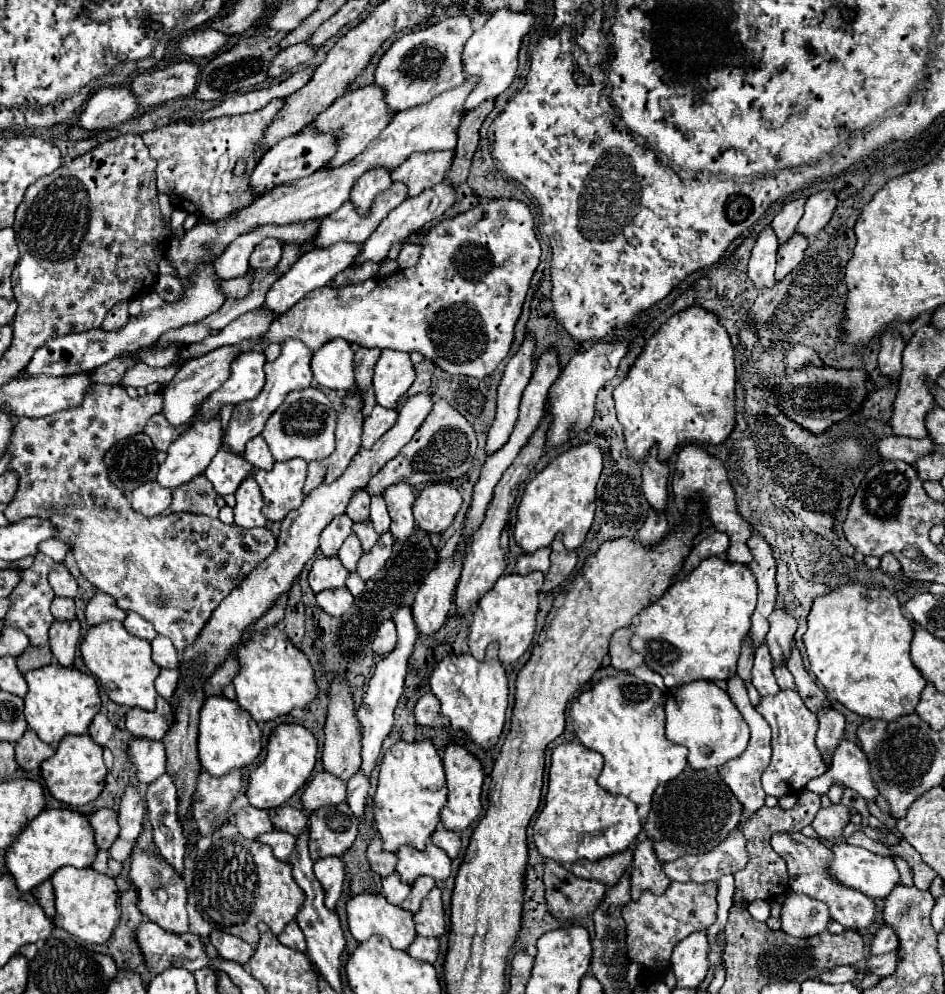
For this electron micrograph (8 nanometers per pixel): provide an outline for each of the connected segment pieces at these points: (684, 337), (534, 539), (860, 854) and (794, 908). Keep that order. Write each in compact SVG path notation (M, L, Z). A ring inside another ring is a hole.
M695 306L695 308L683 310L683 312L675 314L675 316L671 316L671 318L659 328L659 332L645 344L641 356L639 356L639 358L635 360L635 364L631 366L627 378L613 390L613 400L615 400L615 408L617 408L617 420L621 422L621 426L623 426L623 430L625 430L623 436L625 436L627 452L629 452L629 456L633 456L637 462L643 462L643 460L645 460L645 462L643 462L643 492L645 492L647 502L649 502L657 512L665 512L665 510L667 510L667 480L669 480L669 468L667 468L667 464L663 464L663 462L667 462L667 460L671 458L671 454L673 454L677 448L685 446L685 444L697 444L697 442L701 442L701 444L713 444L713 446L723 444L723 442L729 438L729 434L733 432L733 428L735 428L735 364L733 364L733 356L735 356L735 350L733 350L733 346L731 346L729 334L723 330L723 326L719 326L717 318L715 318L711 312ZM653 444L659 446L659 460L661 460L661 462L657 460L657 450L651 450L651 452L649 452L649 448L651 448Z
M593 442L571 448L559 454L543 472L539 472L523 492L517 510L515 542L525 554L533 554L539 548L549 548L555 534L563 532L567 550L577 550L593 524L595 514L595 486L603 470L603 456Z
M839 842L831 850L833 850L835 858L833 858L829 870L837 878L837 882L843 882L845 886L861 890L863 894L867 894L871 898L885 898L901 882L899 870L897 870L891 856L879 856L879 854L873 854L865 848L851 846L847 842Z
M791 890L787 892L787 900L785 900L783 910L781 910L781 928L785 934L795 936L795 938L809 938L809 936L823 932L827 928L829 920L831 920L831 916L827 914L827 906L823 902L807 898L803 894L795 894Z

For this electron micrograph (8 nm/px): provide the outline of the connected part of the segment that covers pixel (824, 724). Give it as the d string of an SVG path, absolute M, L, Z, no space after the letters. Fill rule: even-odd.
M823 710L817 714L819 718L819 734L817 748L821 754L833 756L839 742L845 738L845 718L837 710Z

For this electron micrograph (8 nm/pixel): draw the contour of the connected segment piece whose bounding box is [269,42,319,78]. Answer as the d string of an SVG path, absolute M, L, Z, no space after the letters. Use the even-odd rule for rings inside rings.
M307 42L285 48L275 56L275 62L271 62L269 74L275 78L275 76L281 76L285 70L293 70L293 68L297 68L301 64L307 64L317 54L317 50L319 48L313 48Z

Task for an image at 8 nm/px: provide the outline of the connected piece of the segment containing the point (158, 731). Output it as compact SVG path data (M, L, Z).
M157 696L157 708L155 712L131 708L127 712L127 730L135 738L145 738L145 740L155 740L161 742L163 736L169 732L173 726L173 716L171 716L171 706L165 698Z

